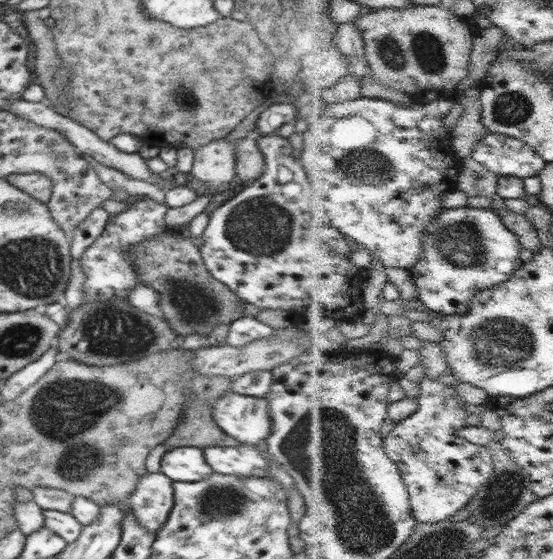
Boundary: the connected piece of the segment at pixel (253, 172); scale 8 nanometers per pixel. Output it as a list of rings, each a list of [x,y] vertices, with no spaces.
[[[252,137],[236,142],[237,165],[235,171],[244,180],[256,180],[265,171],[265,158]]]

